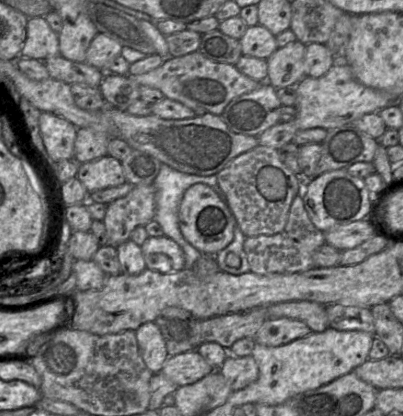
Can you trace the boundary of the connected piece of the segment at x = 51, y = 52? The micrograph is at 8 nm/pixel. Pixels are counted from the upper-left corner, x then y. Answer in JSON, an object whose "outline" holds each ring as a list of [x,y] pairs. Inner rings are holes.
{"outline":[[[44,17],[28,19],[26,40],[19,57],[46,60],[59,55],[59,34],[48,24]]]}

